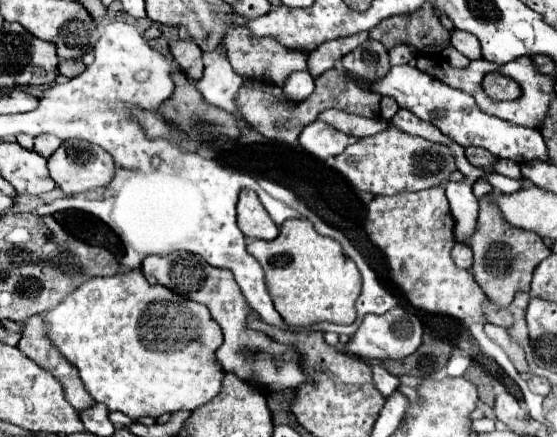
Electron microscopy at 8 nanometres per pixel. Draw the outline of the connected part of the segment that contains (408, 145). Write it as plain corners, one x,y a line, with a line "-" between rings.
394,127
348,145
336,157
336,171
346,175
356,189
372,195
396,195
400,191
422,191
442,185
454,169
454,157
448,147
402,135
400,131
394,131

